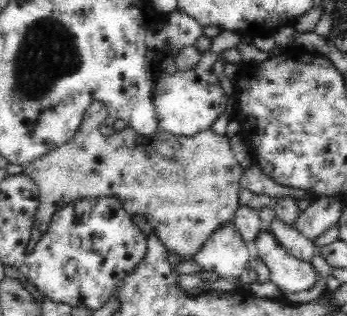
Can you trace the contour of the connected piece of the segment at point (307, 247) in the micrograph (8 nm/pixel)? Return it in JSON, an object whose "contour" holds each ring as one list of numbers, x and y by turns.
{"contour":[[276,219,267,228,293,258,311,264,313,256,317,254,317,248,309,239,302,237,294,226,285,225]]}

